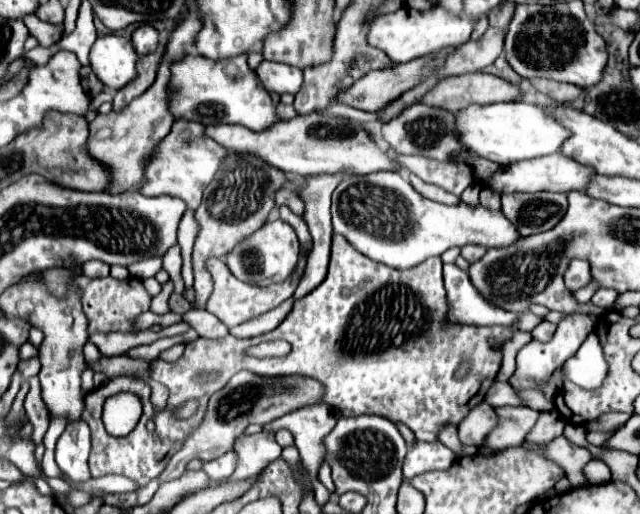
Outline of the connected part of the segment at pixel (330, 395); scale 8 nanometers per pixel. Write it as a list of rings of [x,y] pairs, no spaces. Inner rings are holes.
[[[333,234],[327,278],[311,294],[295,300],[293,310],[275,330],[247,340],[239,340],[231,334],[225,340],[197,338],[185,346],[179,360],[165,362],[155,358],[149,362],[153,380],[169,388],[167,408],[159,414],[159,428],[155,428],[155,432],[149,432],[145,426],[147,420],[155,416],[147,382],[135,376],[119,376],[87,392],[83,416],[91,428],[91,476],[119,474],[133,480],[137,488],[145,488],[165,470],[171,454],[181,450],[185,438],[203,422],[209,396],[241,370],[259,376],[315,378],[325,388],[321,402],[339,410],[341,416],[379,414],[393,422],[403,422],[413,430],[415,438],[435,442],[443,428],[459,426],[471,408],[479,404],[479,400],[485,400],[503,362],[503,344],[517,332],[513,326],[483,328],[449,322],[441,266],[441,258],[435,256],[409,270],[389,268],[357,252],[341,234]],[[345,288],[353,290],[353,294],[345,296]],[[279,338],[291,344],[287,356],[255,358],[247,354],[247,348]],[[489,338],[495,338],[493,346]],[[463,358],[473,360],[473,370],[467,378],[457,380],[453,374]],[[207,374],[215,374],[215,378],[207,380]],[[113,388],[135,392],[143,402],[143,416],[137,428],[125,438],[109,436],[101,422],[103,402],[111,396]],[[189,400],[199,402],[197,412],[185,420],[175,418],[175,410]]]

